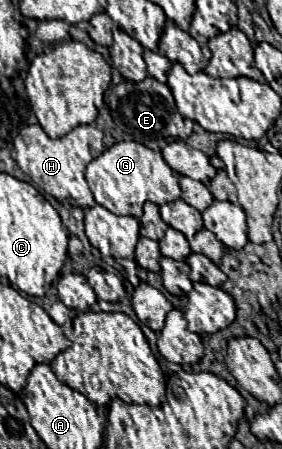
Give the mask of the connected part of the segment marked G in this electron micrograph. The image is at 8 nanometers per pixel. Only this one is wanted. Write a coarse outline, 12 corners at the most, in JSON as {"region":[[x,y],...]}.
{"region":[[118,142],[94,158],[94,200],[142,216],[146,200],[180,198],[176,172],[158,152]]}

